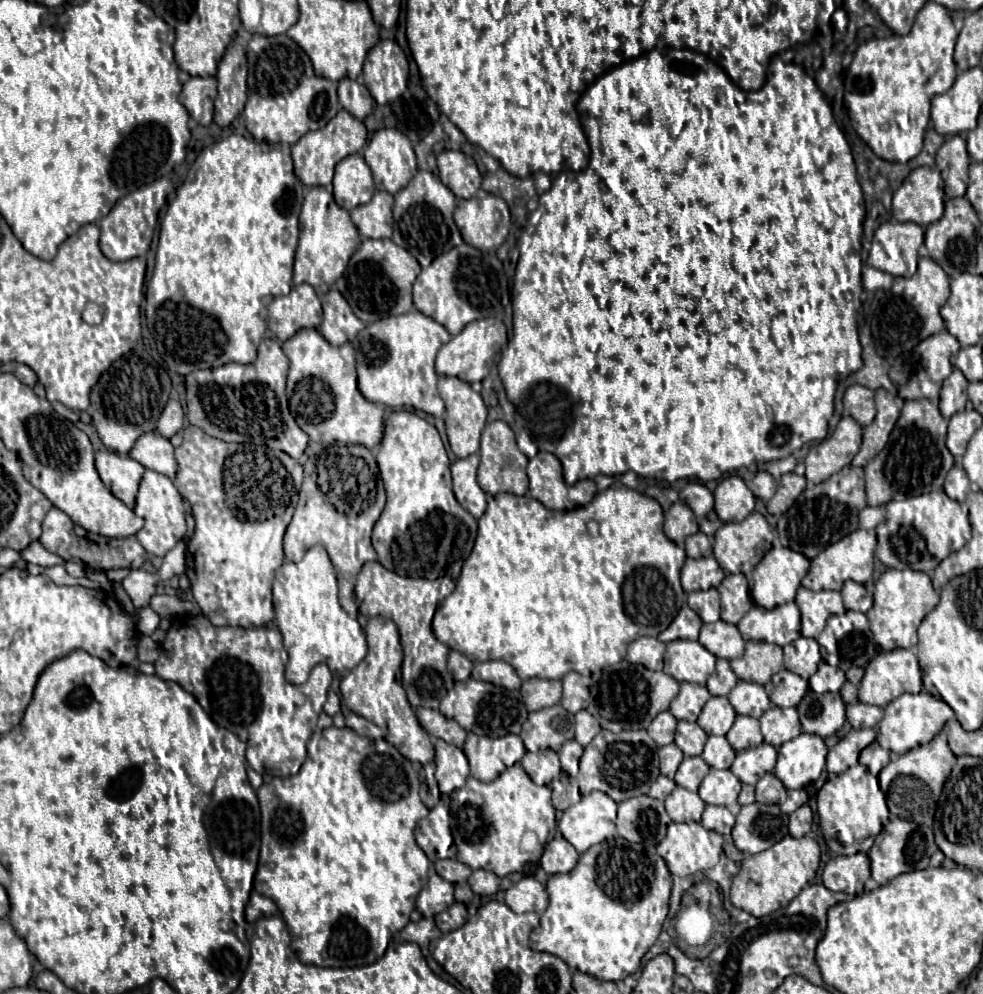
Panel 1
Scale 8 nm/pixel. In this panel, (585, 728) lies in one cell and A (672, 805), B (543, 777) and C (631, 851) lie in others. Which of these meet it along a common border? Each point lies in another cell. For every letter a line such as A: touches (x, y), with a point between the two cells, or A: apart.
A: apart
B: apart
C: apart

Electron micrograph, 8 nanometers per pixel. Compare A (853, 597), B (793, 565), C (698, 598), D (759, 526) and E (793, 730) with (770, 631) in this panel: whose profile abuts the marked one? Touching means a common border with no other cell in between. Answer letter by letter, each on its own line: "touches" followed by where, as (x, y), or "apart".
A: apart
B: touches (774, 606)
C: apart
D: apart
E: apart

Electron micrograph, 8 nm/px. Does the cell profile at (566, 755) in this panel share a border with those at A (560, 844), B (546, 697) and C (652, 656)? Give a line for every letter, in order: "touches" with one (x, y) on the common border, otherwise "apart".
A: apart
B: apart
C: apart

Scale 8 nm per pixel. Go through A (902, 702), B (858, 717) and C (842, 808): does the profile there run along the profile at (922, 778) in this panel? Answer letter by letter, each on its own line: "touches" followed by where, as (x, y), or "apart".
A: touches (929, 741)
B: apart
C: touches (887, 802)

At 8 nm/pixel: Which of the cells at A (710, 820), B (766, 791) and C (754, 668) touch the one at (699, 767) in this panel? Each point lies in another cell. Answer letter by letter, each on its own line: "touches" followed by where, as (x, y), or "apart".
A: apart
B: apart
C: apart

